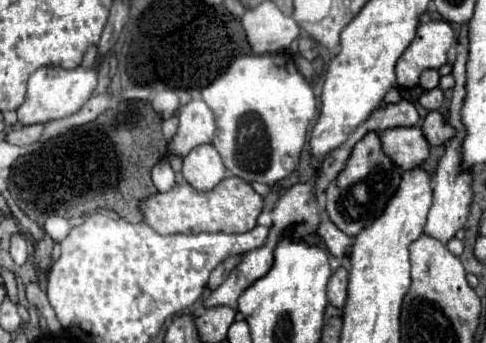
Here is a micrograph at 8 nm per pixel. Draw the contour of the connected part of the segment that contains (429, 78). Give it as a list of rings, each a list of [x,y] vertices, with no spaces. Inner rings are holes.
[[[435,69],[423,71],[423,75],[421,75],[421,79],[419,79],[419,85],[421,85],[421,89],[425,89],[425,91],[435,89],[435,87],[439,85],[439,73],[437,73]]]

